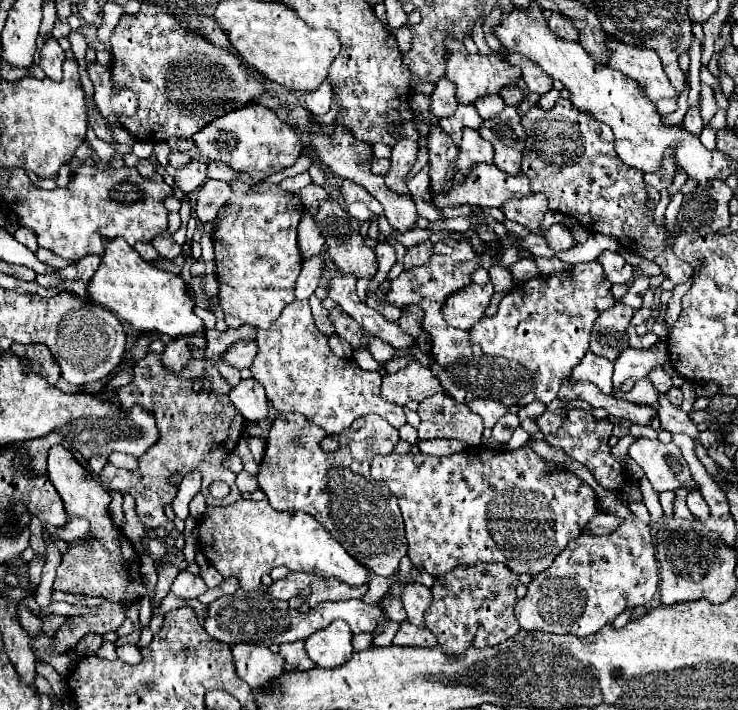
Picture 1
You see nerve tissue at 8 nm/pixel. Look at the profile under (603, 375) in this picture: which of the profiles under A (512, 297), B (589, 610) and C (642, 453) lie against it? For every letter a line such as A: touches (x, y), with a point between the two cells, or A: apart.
A: touches (578, 362)
B: apart
C: apart

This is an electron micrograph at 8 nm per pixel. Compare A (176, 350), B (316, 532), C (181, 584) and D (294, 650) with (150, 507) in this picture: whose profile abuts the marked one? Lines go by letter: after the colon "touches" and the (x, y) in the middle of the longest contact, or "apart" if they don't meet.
A: touches (169, 369)
B: touches (223, 505)
C: apart
D: apart

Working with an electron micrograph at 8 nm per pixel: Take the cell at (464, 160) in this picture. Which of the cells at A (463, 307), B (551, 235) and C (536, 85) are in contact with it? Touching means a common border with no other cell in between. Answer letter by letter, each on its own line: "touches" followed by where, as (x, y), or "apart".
A: apart
B: apart
C: apart

